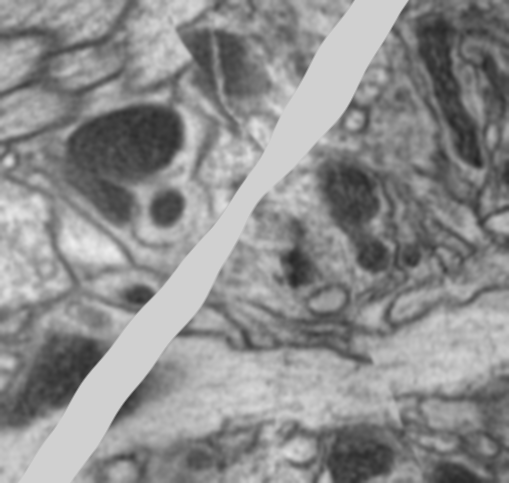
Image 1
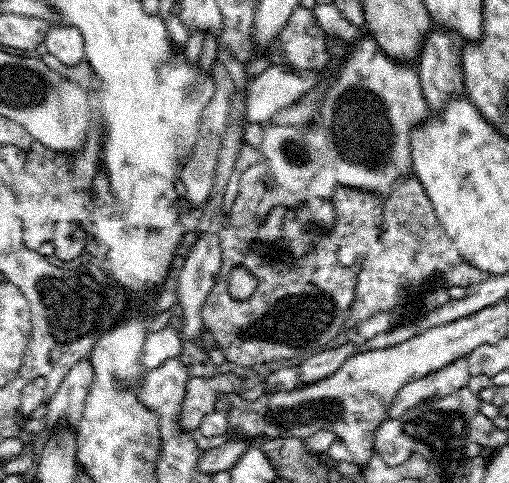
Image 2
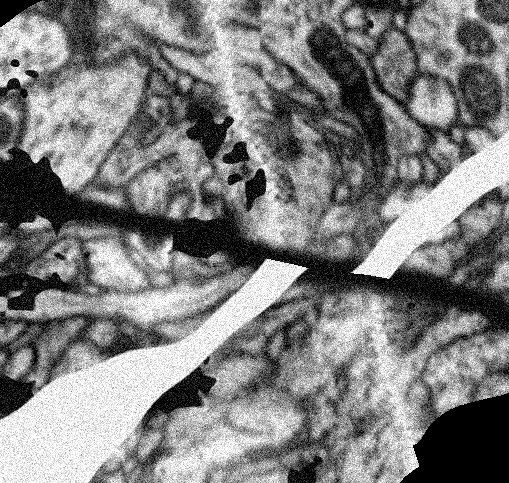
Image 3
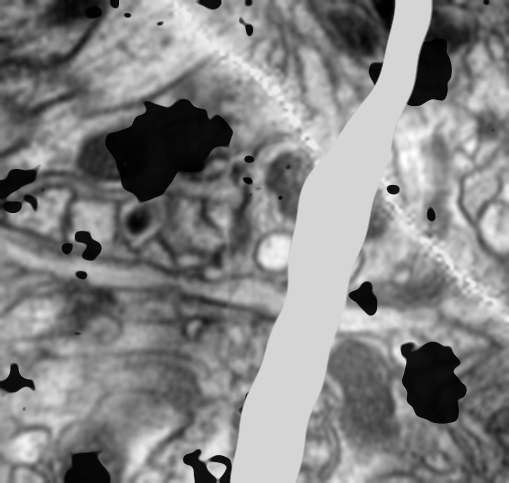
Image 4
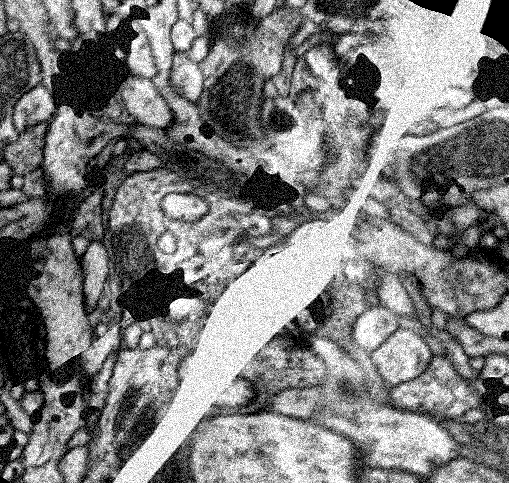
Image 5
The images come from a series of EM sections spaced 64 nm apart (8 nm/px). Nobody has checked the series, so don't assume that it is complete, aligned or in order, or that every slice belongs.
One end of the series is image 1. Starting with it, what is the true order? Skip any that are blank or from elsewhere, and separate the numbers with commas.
1, 2, 3, 4, 5

